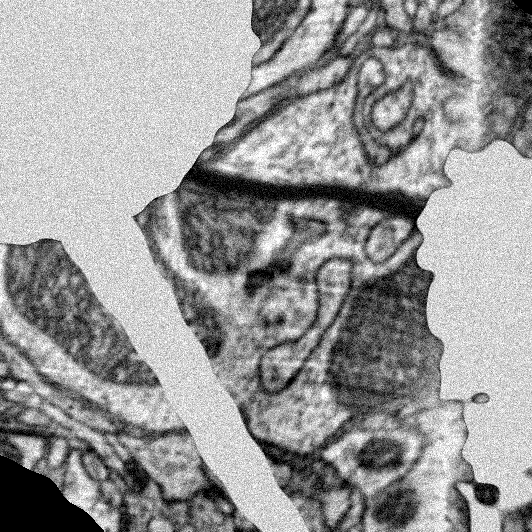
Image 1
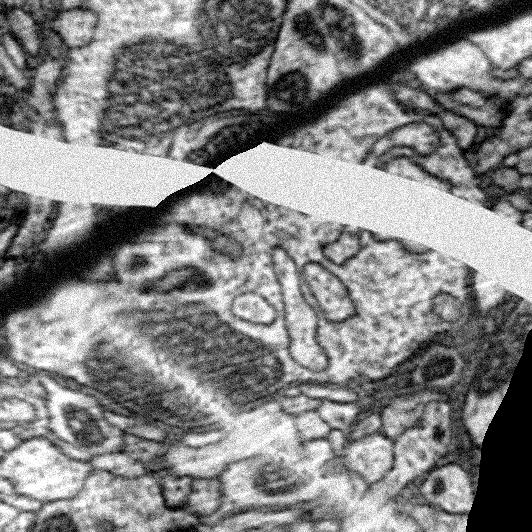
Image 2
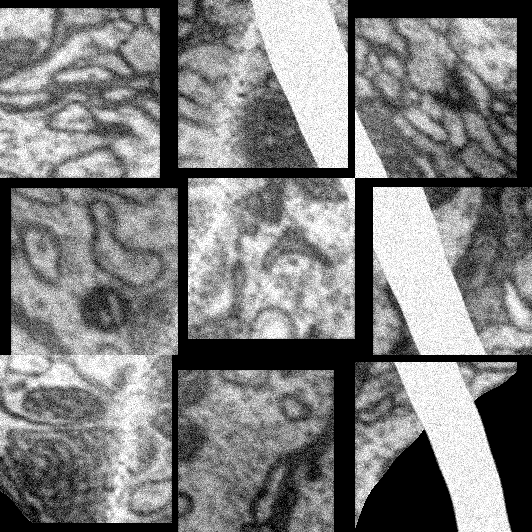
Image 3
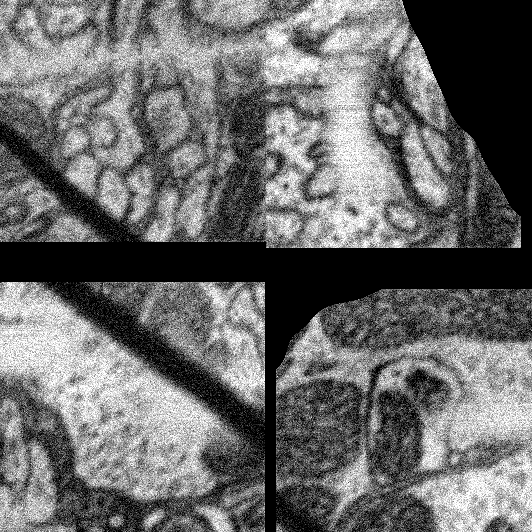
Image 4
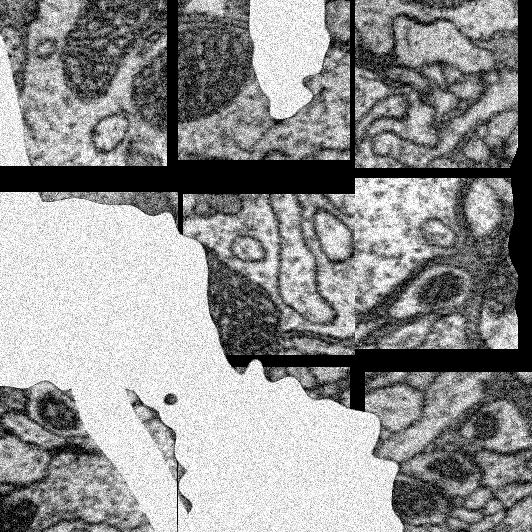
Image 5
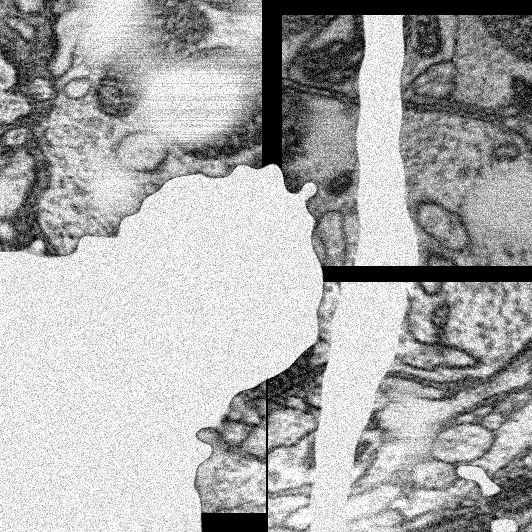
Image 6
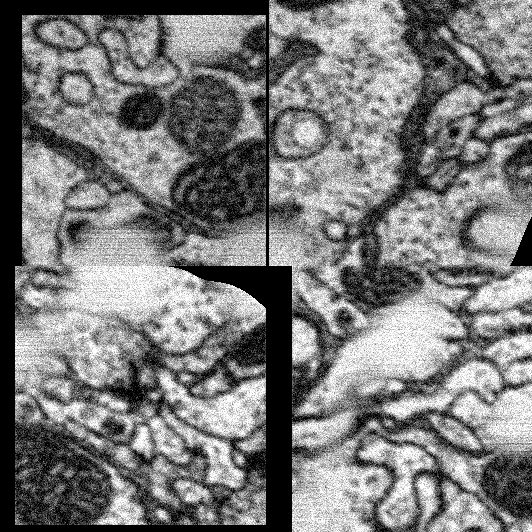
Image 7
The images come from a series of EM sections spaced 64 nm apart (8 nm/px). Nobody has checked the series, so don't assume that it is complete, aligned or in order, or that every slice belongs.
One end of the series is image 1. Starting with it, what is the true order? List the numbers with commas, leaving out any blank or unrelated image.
1, 2, 5, 6, 4, 7, 3

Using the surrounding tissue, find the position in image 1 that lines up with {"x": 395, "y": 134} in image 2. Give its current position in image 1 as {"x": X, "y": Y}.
{"x": 354, "y": 99}

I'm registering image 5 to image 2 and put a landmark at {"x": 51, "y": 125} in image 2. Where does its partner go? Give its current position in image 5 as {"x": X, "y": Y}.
{"x": 16, "y": 50}

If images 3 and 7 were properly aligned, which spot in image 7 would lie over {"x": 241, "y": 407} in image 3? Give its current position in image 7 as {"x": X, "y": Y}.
{"x": 306, "y": 181}

